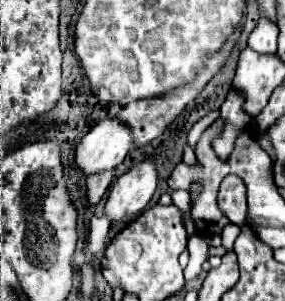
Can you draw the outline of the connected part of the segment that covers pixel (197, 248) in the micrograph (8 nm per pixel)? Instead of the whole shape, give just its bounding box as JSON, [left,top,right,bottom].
[184,235,209,281]

